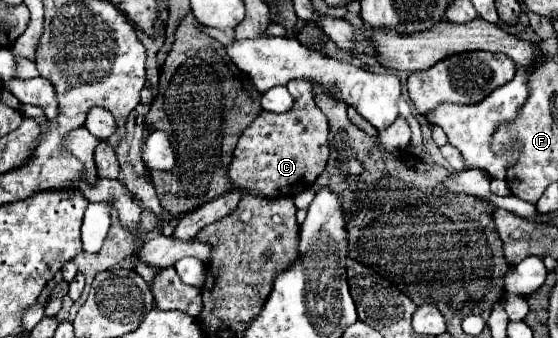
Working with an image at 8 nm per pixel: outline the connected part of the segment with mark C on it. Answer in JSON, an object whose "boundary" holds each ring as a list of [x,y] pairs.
{"boundary":[[[292,79],[288,81],[288,91],[296,99],[296,105],[282,113],[268,113],[264,111],[242,135],[240,141],[234,149],[234,159],[230,163],[230,179],[244,189],[246,193],[252,195],[262,195],[262,197],[280,197],[280,195],[296,195],[316,181],[316,177],[322,173],[326,159],[328,159],[328,121],[322,115],[322,111],[314,105],[314,93],[312,93],[312,83],[304,79]]]}

